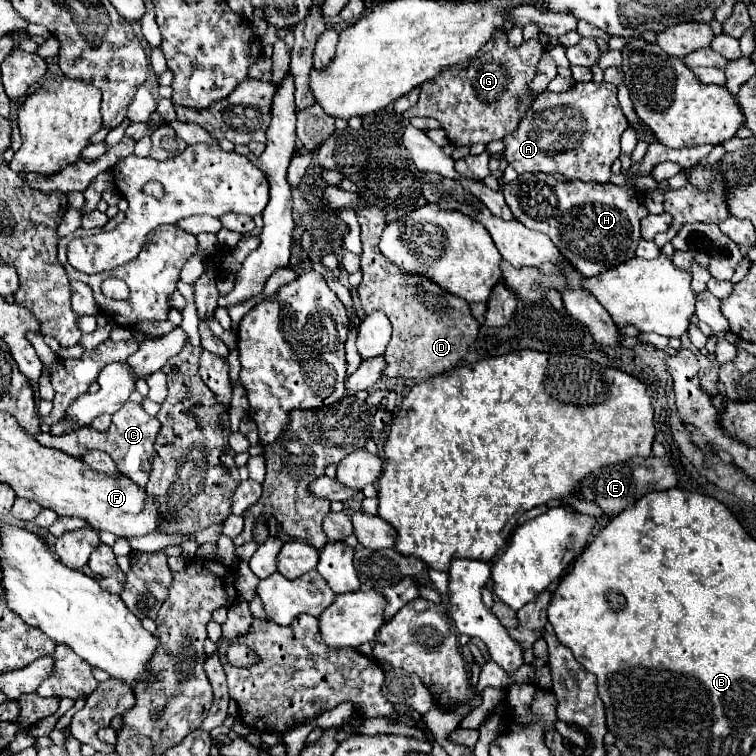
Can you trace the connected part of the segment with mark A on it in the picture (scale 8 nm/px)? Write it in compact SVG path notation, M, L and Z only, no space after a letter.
M578 82L560 94L542 92L518 130L504 138L504 156L518 174L558 172L572 180L608 182L610 166L620 156L620 136L626 128L628 120L618 106L616 86L608 82Z

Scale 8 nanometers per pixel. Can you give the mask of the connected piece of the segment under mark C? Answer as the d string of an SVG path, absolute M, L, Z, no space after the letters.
M126 402L116 414L112 414L112 424L108 430L100 432L94 428L80 428L76 432L70 434L62 434L62 436L54 436L54 434L38 434L36 440L42 446L50 446L50 448L58 448L68 456L74 458L82 458L88 450L100 450L110 454L110 458L116 462L118 470L130 478L134 484L138 484L140 490L146 488L150 470L152 470L152 456L154 456L154 438L158 436L160 430L160 422L152 416L148 416L140 404L136 402Z

